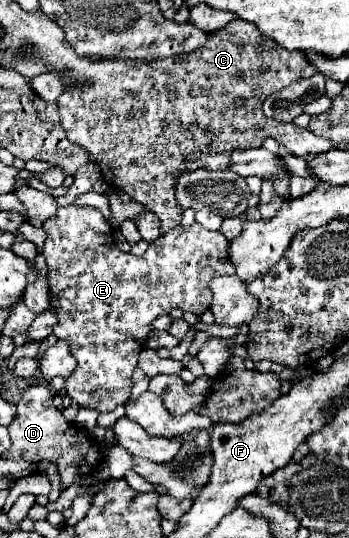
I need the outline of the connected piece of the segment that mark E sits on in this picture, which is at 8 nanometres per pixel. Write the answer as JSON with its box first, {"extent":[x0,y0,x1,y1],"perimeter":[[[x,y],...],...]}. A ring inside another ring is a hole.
{"extent":[42,206,234,412],"perimeter":[[[62,206],[58,214],[44,222],[46,242],[42,254],[50,268],[50,294],[58,300],[58,324],[54,336],[58,340],[66,340],[70,344],[70,352],[78,360],[74,374],[66,380],[68,396],[86,408],[96,408],[100,412],[108,412],[118,404],[126,404],[130,388],[132,388],[132,372],[138,364],[138,354],[148,344],[148,334],[152,332],[152,322],[158,316],[170,314],[172,308],[182,308],[184,312],[202,314],[206,310],[206,300],[212,300],[212,290],[208,282],[216,276],[234,274],[232,262],[228,260],[228,240],[222,232],[210,232],[200,224],[190,224],[188,228],[172,228],[168,234],[154,240],[144,256],[132,256],[118,250],[112,228],[108,220],[90,206]],[[94,392],[104,392],[104,398],[92,398]]]}

